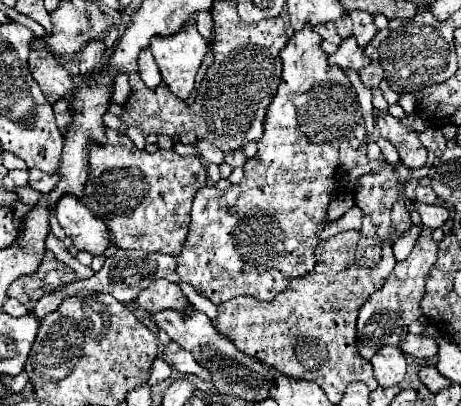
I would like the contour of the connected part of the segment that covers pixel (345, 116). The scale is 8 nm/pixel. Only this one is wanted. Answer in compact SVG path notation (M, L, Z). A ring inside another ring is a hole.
M305 26L289 38L281 50L283 78L279 90L265 114L265 132L257 142L257 154L245 162L245 178L241 184L227 190L203 186L191 210L189 236L183 252L177 256L175 272L187 284L191 284L201 296L213 304L223 304L235 296L253 296L255 300L271 300L275 294L289 286L297 276L303 276L315 266L315 246L319 234L331 224L327 220L329 204L339 190L339 144L353 136L355 126L361 122L361 106L349 78L337 68L327 64L327 52L319 46L319 38L313 26Z

